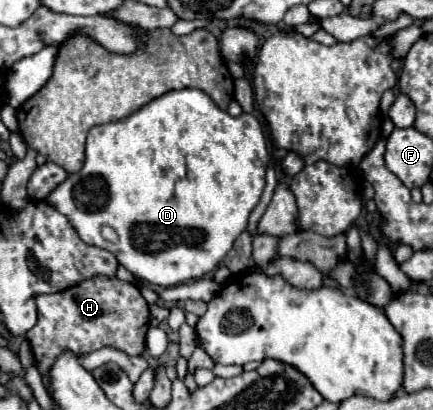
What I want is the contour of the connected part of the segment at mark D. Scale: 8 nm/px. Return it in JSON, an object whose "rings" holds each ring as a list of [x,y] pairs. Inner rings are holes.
{"rings":[[[179,89],[179,91],[169,91],[169,93],[149,101],[147,105],[143,105],[129,117],[123,117],[119,121],[105,123],[105,125],[95,125],[87,135],[83,169],[75,175],[69,175],[63,183],[59,183],[47,195],[45,201],[69,219],[69,223],[73,225],[77,235],[87,245],[95,245],[95,247],[111,251],[117,257],[117,261],[121,265],[125,265],[135,277],[143,279],[149,285],[175,287],[175,285],[187,283],[189,279],[201,279],[205,273],[211,273],[221,265],[223,257],[233,247],[233,241],[247,229],[249,213],[259,203],[259,197],[265,187],[265,174],[269,161],[271,161],[271,155],[267,149],[267,138],[258,118],[253,117],[251,113],[241,113],[239,117],[231,117],[227,111],[219,109],[211,101],[211,97],[207,97],[207,93],[203,93],[199,89]]]}

